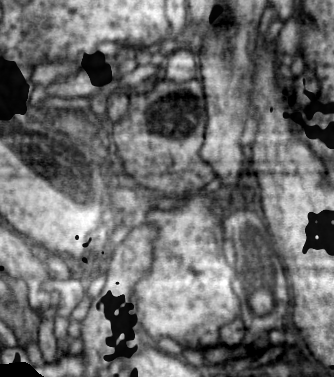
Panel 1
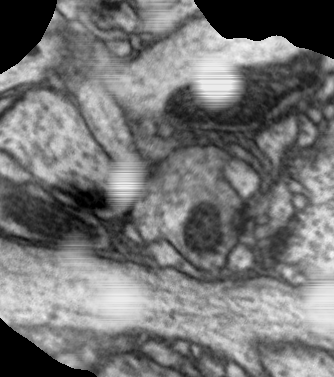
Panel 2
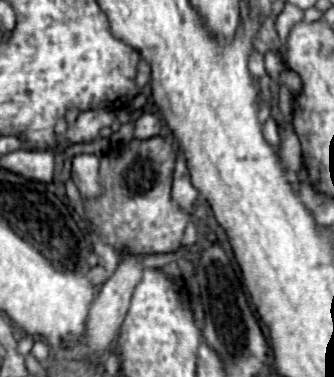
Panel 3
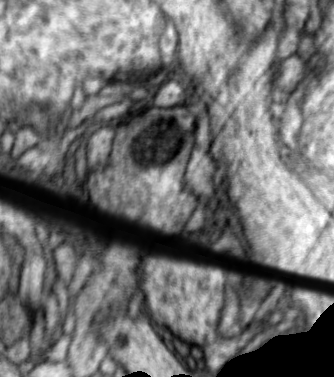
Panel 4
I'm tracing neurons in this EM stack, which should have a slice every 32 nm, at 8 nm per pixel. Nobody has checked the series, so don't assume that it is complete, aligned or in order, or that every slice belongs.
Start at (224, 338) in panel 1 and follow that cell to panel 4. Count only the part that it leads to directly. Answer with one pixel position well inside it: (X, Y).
(229, 322)

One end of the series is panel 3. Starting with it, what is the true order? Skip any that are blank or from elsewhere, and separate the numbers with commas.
3, 2, 4, 1

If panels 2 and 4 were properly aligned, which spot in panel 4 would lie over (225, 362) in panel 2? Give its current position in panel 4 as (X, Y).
(280, 60)

